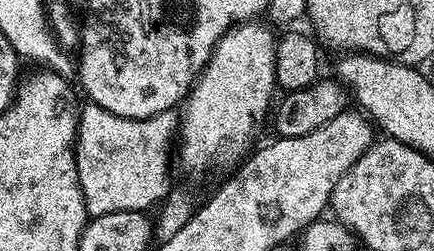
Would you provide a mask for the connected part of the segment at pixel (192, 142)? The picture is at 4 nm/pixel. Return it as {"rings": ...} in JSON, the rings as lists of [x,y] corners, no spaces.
{"rings":[[[262,22],[235,24],[223,34],[211,52],[206,68],[195,80],[189,96],[181,105],[176,133],[176,164],[186,172],[206,172],[209,168],[228,164],[232,160],[241,161],[247,155],[251,147],[249,144],[258,132],[258,123],[265,116],[267,119],[271,111],[274,92],[276,93],[276,32],[273,32],[275,29],[269,23],[258,23]]]}

